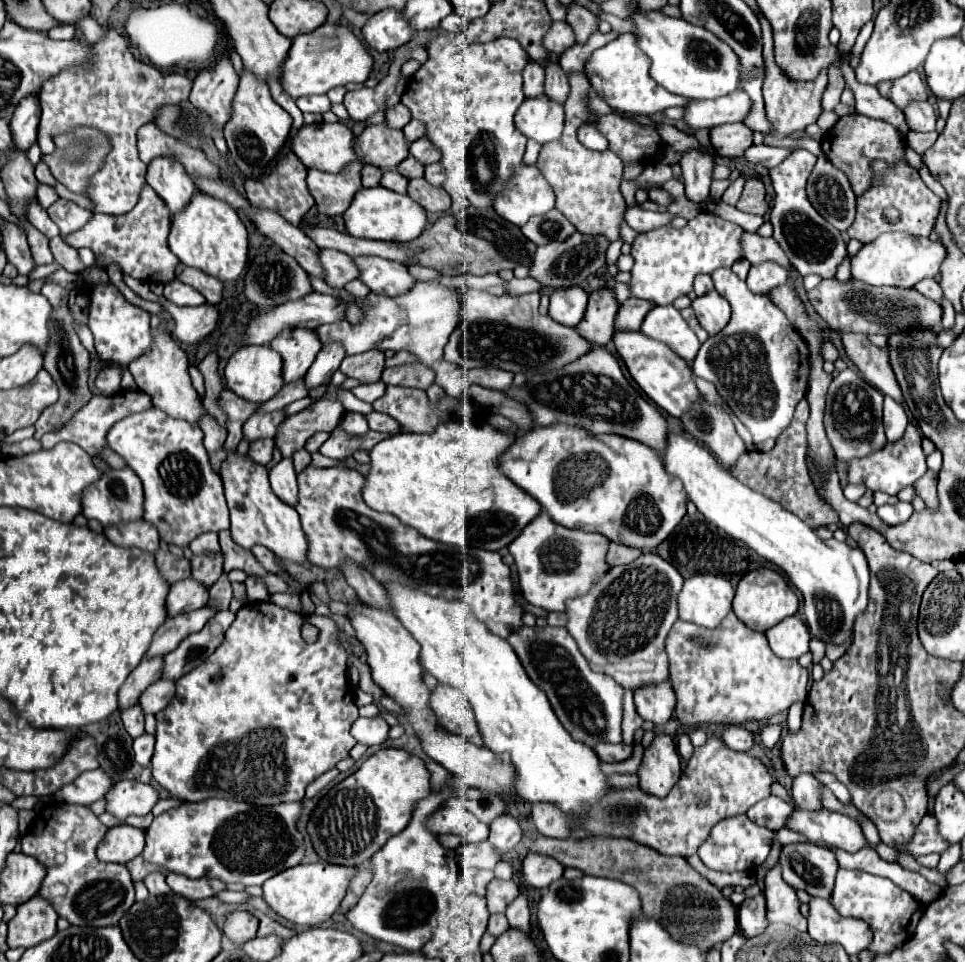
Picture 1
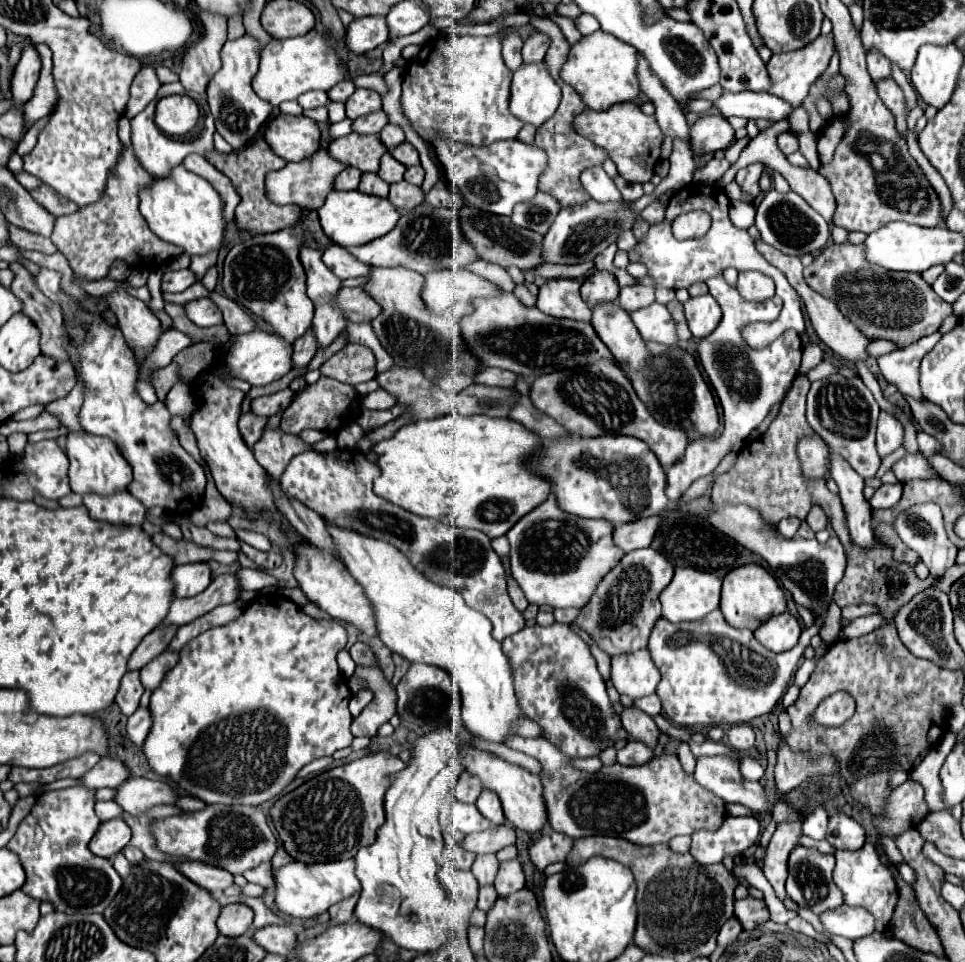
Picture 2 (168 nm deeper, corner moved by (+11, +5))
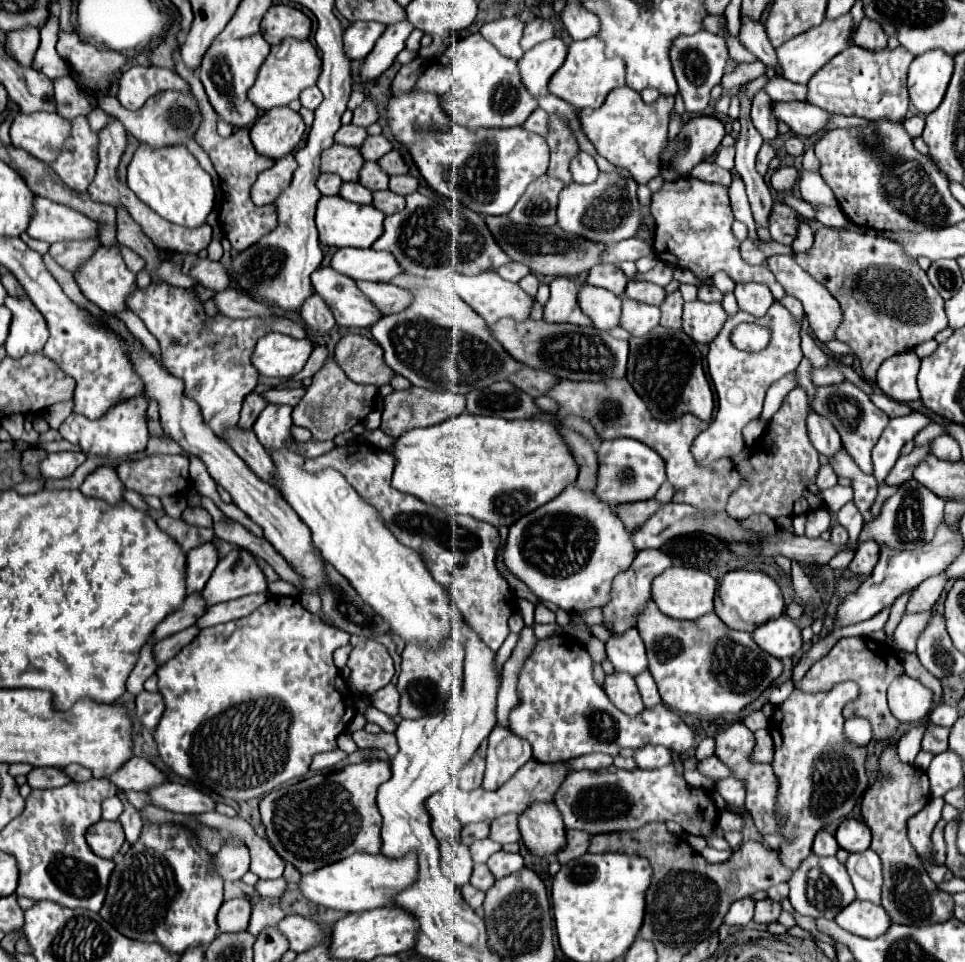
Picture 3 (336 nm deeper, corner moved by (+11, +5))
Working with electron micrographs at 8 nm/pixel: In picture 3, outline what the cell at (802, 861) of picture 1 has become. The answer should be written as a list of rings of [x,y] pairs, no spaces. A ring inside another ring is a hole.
[[[812,853],[802,861],[802,865],[796,869],[788,883],[790,883],[790,903],[800,915],[834,919],[836,913],[840,913],[840,909],[848,907],[848,903],[856,899],[856,891],[852,889],[848,871],[836,857],[818,857]]]

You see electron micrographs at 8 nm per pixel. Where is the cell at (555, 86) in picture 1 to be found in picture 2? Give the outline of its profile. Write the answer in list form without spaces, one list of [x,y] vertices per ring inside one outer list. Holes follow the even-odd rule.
[[[534,33],[532,37],[526,39],[524,49],[522,49],[522,59],[524,63],[540,63],[546,57],[548,51],[548,37],[544,33]]]

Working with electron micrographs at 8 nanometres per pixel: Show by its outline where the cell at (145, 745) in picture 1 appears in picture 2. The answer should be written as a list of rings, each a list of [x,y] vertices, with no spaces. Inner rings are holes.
[[[138,709],[134,715],[130,715],[128,719],[128,737],[136,747],[142,747],[142,743],[146,741],[146,735],[150,731],[150,713],[148,709]]]

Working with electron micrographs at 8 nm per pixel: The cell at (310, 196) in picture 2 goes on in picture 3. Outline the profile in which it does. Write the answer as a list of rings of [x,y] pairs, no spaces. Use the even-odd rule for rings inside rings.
[[[294,155],[278,159],[268,171],[262,171],[252,185],[252,201],[256,205],[268,205],[272,203],[292,181],[292,173],[296,169]]]

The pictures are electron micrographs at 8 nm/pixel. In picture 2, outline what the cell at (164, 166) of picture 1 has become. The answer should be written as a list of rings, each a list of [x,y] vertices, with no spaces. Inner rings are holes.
[[[178,81],[176,83],[170,83],[170,85],[162,85],[158,95],[146,105],[146,109],[142,113],[138,113],[134,119],[132,119],[132,147],[134,147],[134,155],[136,159],[140,161],[140,165],[154,177],[154,179],[164,179],[164,177],[170,177],[172,169],[178,167],[186,155],[190,153],[210,153],[214,151],[214,141],[212,141],[212,135],[214,135],[214,119],[208,111],[208,103],[206,103],[206,95],[198,95],[198,93],[192,93],[192,91],[186,91]],[[168,95],[190,95],[198,105],[200,105],[200,111],[202,111],[202,123],[200,123],[200,129],[196,131],[196,135],[188,137],[188,139],[178,139],[178,137],[170,137],[166,133],[162,133],[156,123],[154,123],[154,107],[156,103],[162,99],[162,97],[168,97]]]

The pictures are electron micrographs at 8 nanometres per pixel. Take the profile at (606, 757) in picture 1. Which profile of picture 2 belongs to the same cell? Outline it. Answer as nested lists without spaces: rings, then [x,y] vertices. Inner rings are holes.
[[[628,741],[622,749],[616,751],[616,763],[620,765],[642,765],[650,759],[652,759],[652,751],[638,741]]]

